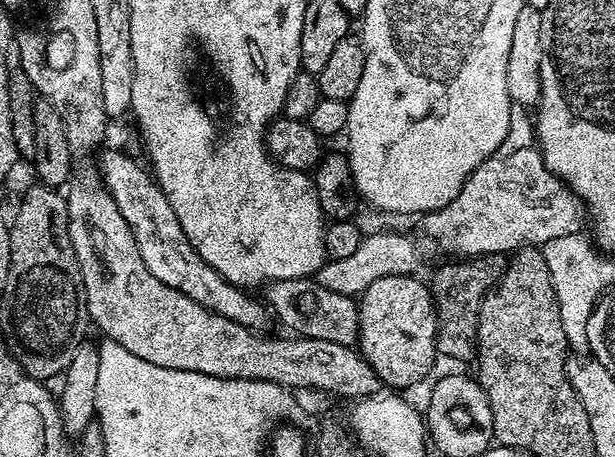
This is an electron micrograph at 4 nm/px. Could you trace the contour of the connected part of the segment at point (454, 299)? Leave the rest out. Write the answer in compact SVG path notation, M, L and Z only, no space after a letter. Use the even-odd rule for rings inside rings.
M504 254L482 255L449 261L446 267L434 273L431 290L437 310L437 350L442 356L469 360L476 356L479 309L486 293L501 280L506 266L507 259Z

